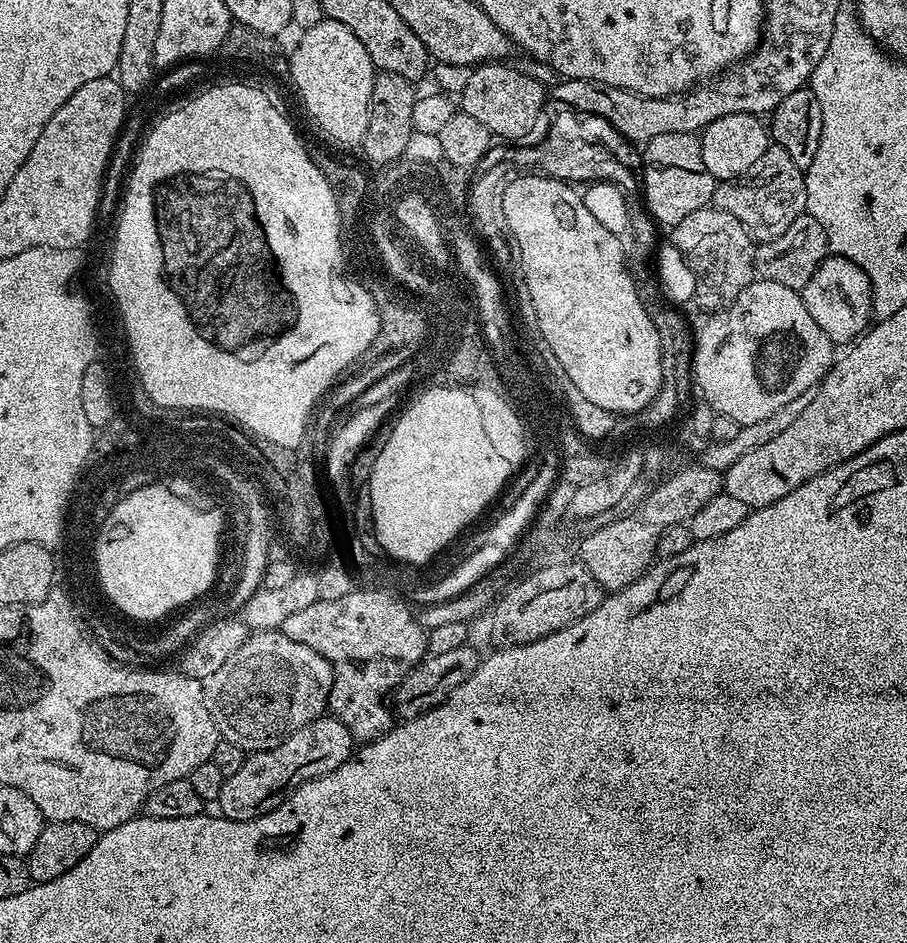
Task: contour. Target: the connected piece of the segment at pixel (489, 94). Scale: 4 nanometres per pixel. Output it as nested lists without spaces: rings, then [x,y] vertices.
[[[489,62],[472,68],[470,78],[466,78],[466,86],[462,86],[458,94],[458,108],[470,114],[470,118],[482,122],[482,126],[486,126],[486,130],[490,130],[495,137],[516,140],[527,128],[535,126],[544,96],[546,100],[545,85],[522,74],[519,67],[512,65],[511,68],[508,62]]]

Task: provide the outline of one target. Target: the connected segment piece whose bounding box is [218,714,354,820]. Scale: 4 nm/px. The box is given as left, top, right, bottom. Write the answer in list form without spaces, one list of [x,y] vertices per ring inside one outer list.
[[[331,714],[319,720],[311,720],[302,730],[290,734],[278,746],[245,755],[242,767],[234,774],[225,776],[222,794],[218,801],[219,815],[228,820],[253,820],[283,802],[292,789],[308,780],[324,776],[330,770],[338,770],[354,755],[354,741],[350,730],[342,726]]]

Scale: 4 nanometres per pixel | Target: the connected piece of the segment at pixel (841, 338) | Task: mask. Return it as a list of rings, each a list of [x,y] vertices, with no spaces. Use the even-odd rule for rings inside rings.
[[[825,256],[818,270],[814,270],[814,278],[806,282],[802,295],[806,310],[810,310],[810,318],[818,322],[822,334],[826,334],[826,338],[830,338],[833,345],[847,345],[855,341],[873,319],[872,284],[861,268],[841,256]]]

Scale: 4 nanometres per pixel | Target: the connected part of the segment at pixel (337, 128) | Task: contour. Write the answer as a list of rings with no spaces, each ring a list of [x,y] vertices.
[[[327,18],[301,36],[304,37],[290,53],[290,61],[292,85],[307,119],[312,124],[324,124],[345,146],[360,146],[367,120],[374,114],[372,87],[378,75],[370,54],[366,54],[366,46],[358,42],[354,30]]]

